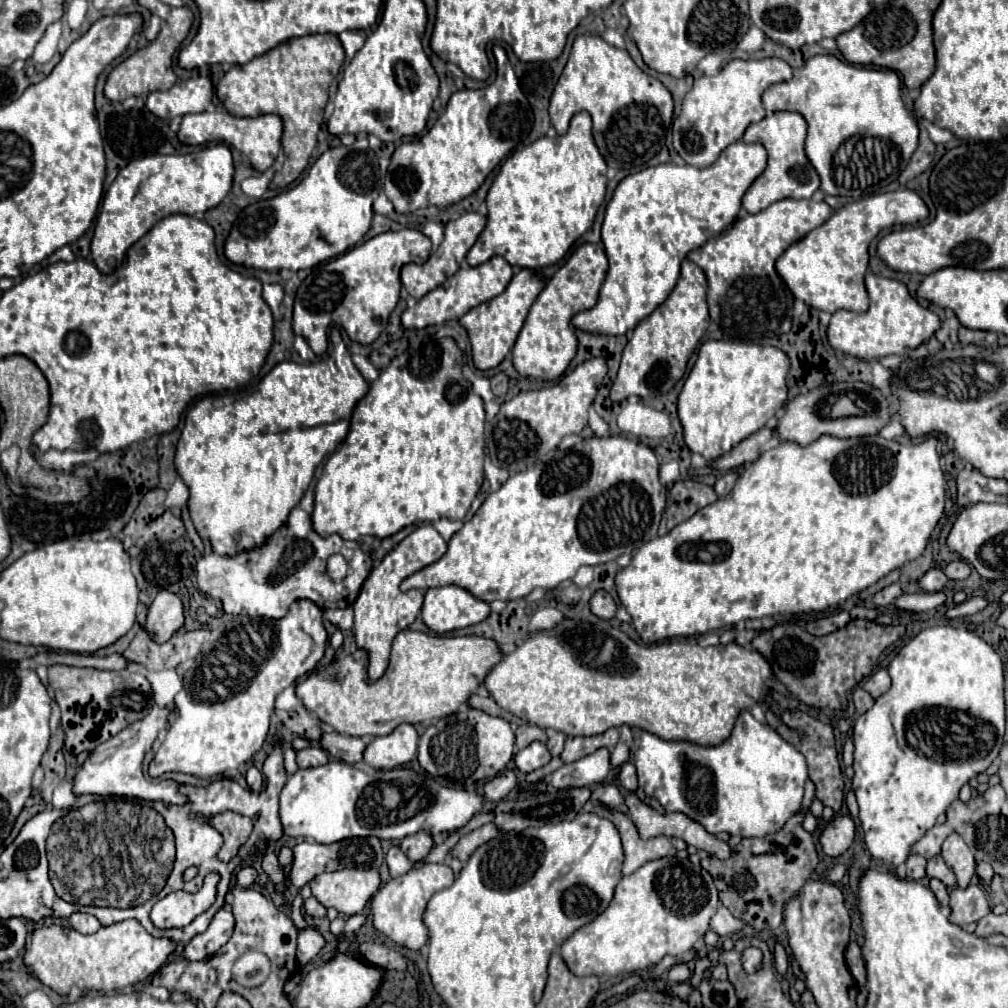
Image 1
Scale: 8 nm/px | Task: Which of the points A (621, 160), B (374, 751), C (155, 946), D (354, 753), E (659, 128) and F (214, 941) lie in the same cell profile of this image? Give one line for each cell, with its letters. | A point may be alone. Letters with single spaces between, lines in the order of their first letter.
A E
B
C
D
F

